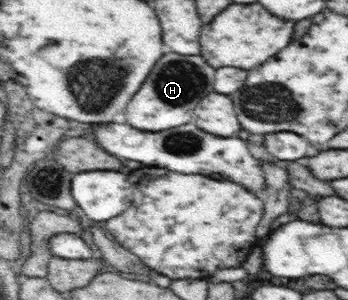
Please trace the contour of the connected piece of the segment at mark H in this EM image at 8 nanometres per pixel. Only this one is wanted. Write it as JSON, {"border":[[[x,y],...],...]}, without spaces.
{"border":[[[167,52],[156,62],[152,76],[148,76],[148,80],[142,84],[140,92],[130,100],[126,108],[126,124],[146,132],[162,132],[192,122],[192,110],[206,94],[214,92],[215,69],[208,66],[202,56],[184,56]]]}

